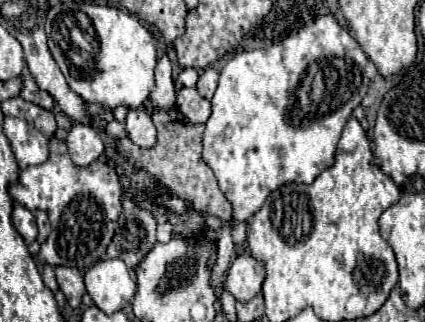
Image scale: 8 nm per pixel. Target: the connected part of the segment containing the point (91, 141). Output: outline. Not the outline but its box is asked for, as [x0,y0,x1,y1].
[65,122,105,166]

